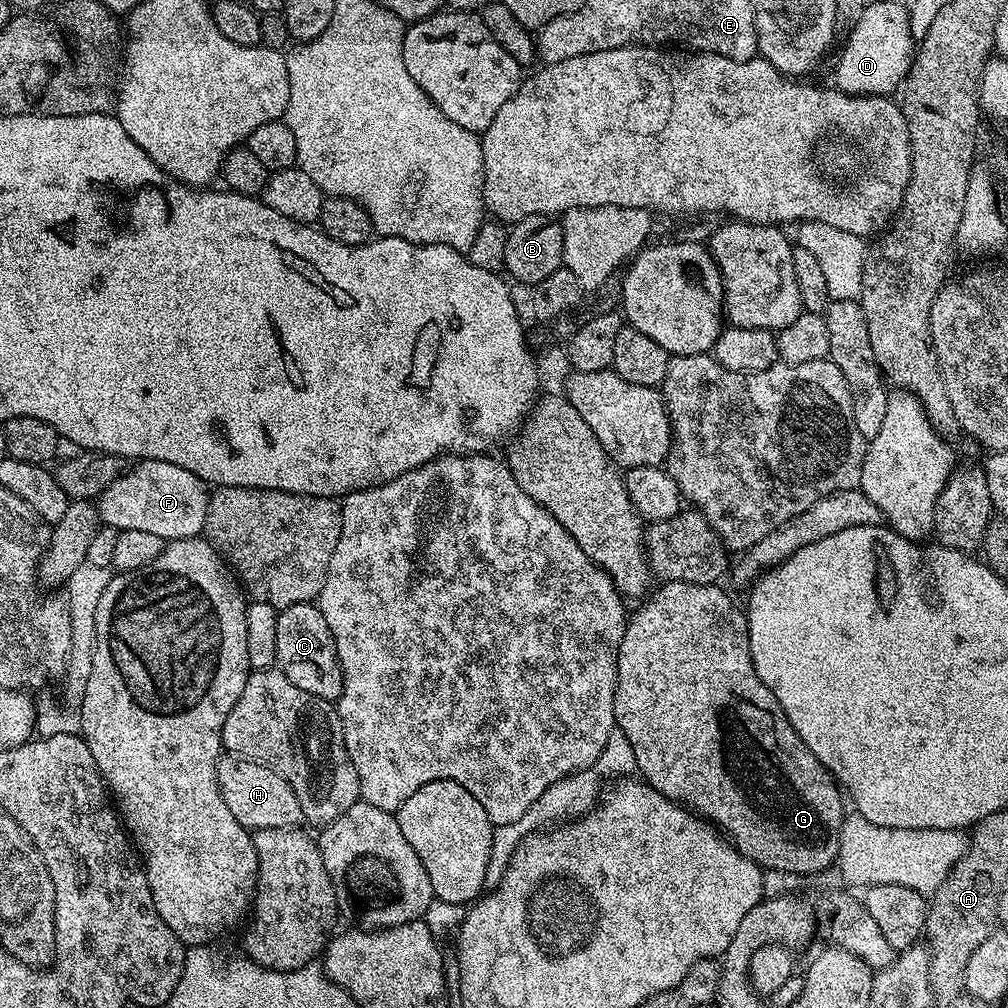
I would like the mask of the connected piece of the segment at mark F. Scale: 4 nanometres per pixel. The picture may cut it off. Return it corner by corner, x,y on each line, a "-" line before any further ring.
142,460
133,463
98,498
101,521
107,527
122,533
126,530
143,530
158,534
163,540
185,540
200,536
204,531
206,510
210,495
209,485
198,479
190,470
174,466
171,462

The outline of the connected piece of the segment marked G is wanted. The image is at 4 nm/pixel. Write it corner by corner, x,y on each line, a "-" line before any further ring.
669,580
659,585
660,589
653,591
643,601
644,604
636,613
627,617
622,646
618,646
618,678
614,690
614,718
619,732
626,734
626,742
630,742
636,759
636,772
654,790
658,790
666,798
683,804
685,808
715,826
723,835
729,837
736,849
746,858
759,864
761,869
782,870
793,872
805,878
811,878
815,872
824,872
835,865
840,858
840,831
844,825
846,809
842,789
832,779
831,772
826,771
822,762
814,758
812,751
798,738
794,726
786,718
782,706
778,706
778,698
758,678
754,670
754,662
750,654
748,641
748,621
745,613
736,609
736,604
720,589
719,583
695,584
681,580

